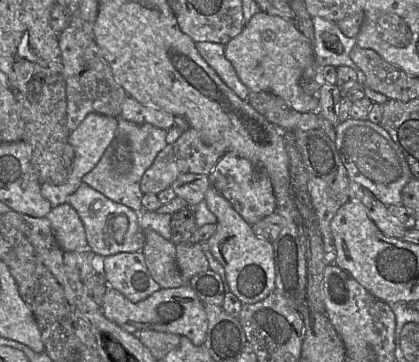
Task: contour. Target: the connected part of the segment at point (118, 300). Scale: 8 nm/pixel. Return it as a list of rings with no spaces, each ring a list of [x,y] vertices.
[[[184,284],[177,288],[160,288],[140,302],[132,302],[115,288],[108,286],[101,303],[105,317],[124,330],[137,333],[140,330],[156,330],[183,335],[196,346],[204,344],[208,320],[204,303],[194,290]]]

